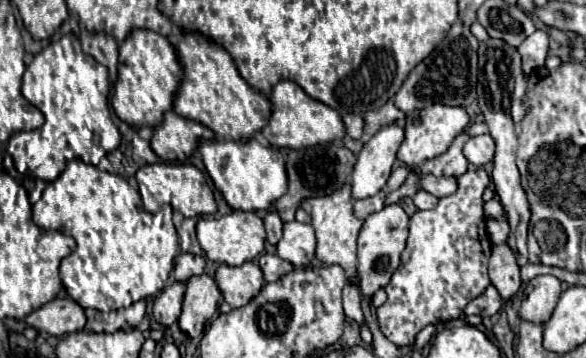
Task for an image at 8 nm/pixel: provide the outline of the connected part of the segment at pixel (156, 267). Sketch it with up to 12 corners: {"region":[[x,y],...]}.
{"region":[[68,161],[32,205],[66,231],[68,295],[112,311],[162,291],[180,251],[170,205]]}

